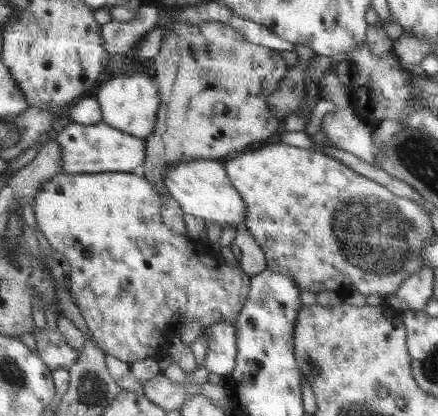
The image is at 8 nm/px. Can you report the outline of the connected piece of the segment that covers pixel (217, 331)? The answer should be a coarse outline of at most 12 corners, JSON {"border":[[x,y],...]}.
{"border":[[236,323],[204,330],[203,366],[229,376],[236,363]]}

